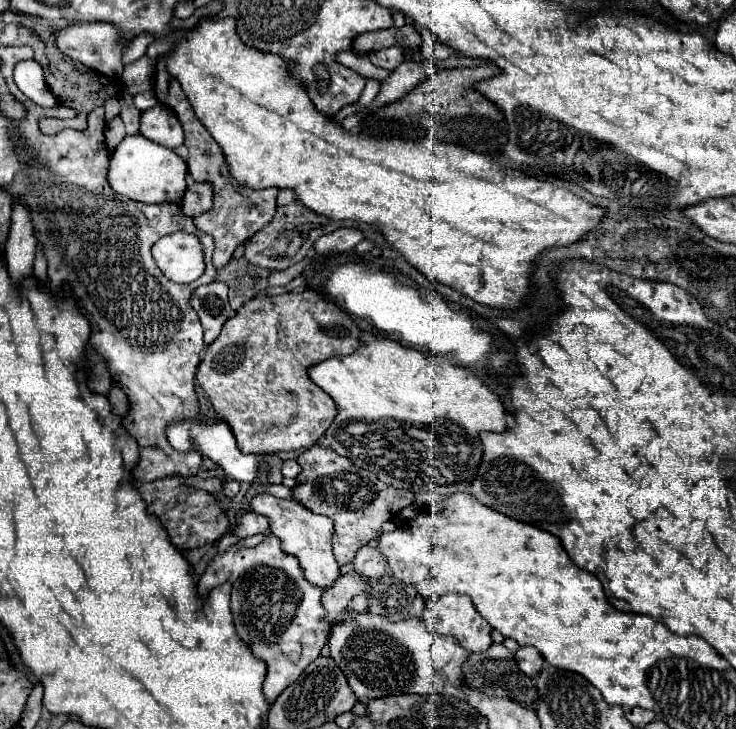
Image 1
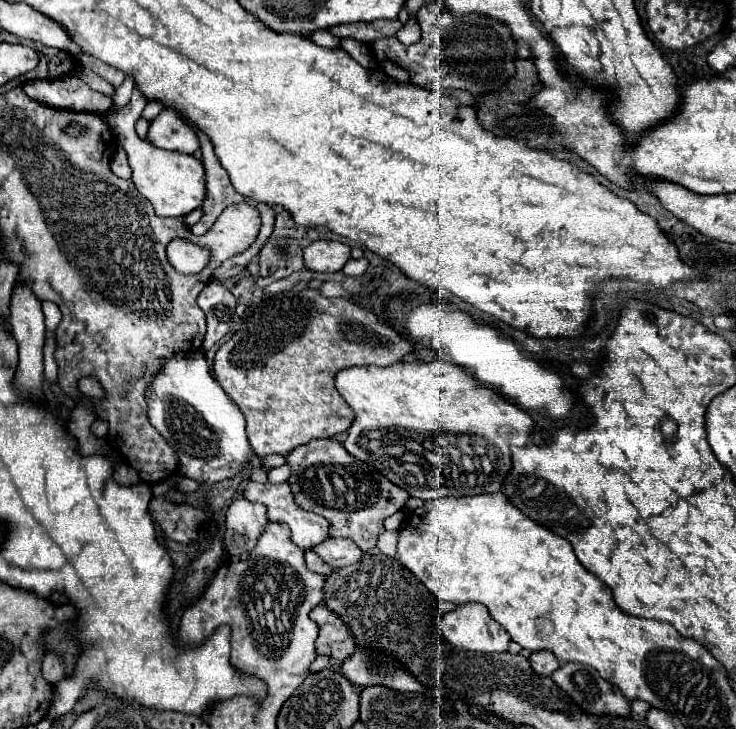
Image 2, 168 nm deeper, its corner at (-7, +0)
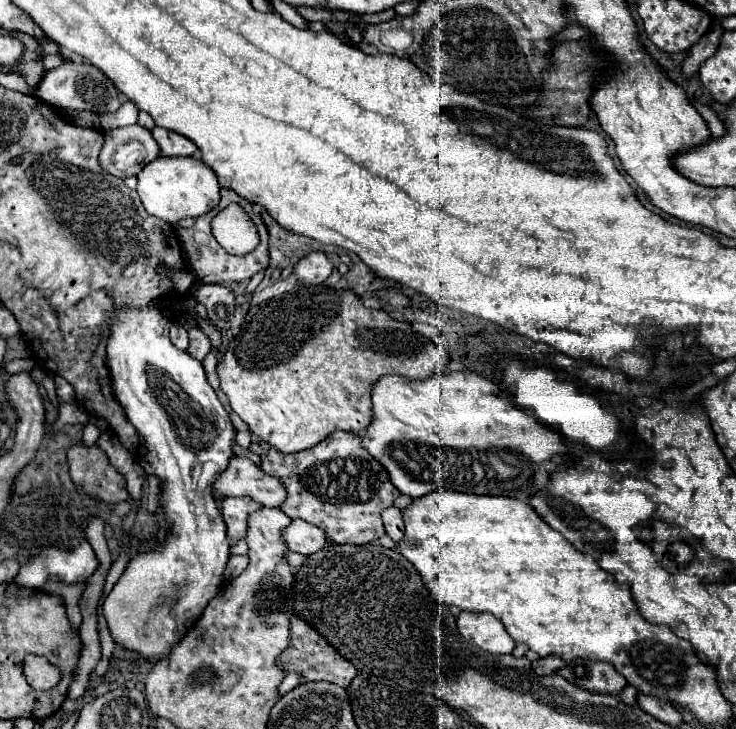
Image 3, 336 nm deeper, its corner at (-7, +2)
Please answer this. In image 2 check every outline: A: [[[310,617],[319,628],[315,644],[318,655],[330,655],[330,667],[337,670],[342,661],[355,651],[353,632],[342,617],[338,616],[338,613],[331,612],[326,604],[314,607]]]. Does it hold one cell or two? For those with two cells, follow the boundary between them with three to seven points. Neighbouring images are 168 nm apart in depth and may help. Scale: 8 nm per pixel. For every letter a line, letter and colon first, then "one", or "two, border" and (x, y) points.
A: one

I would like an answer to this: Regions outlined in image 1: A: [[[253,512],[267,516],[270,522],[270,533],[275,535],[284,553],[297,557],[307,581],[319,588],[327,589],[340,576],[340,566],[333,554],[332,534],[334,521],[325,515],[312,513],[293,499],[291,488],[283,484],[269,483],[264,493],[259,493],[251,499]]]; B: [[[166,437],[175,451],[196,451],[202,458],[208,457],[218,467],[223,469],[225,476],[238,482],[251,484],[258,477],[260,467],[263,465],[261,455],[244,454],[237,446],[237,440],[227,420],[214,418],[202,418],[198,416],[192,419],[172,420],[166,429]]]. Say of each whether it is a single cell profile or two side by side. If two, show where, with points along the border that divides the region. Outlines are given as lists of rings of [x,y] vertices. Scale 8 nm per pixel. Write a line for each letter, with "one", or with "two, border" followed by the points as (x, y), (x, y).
A: two, border (265, 492), (280, 498), (292, 499)
B: one

